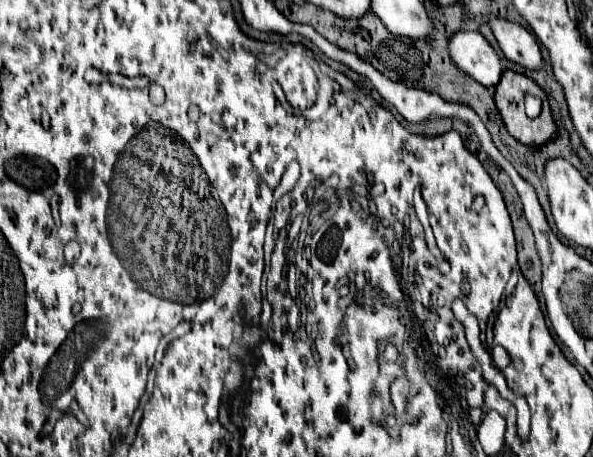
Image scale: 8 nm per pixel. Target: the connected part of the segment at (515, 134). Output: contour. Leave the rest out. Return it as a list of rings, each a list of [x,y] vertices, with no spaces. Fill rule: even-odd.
[[[506,70],[506,72],[502,74],[500,84],[494,88],[494,100],[496,100],[498,112],[500,112],[502,120],[504,120],[504,124],[506,124],[506,128],[508,128],[510,136],[512,136],[512,138],[516,138],[518,142],[522,142],[522,144],[530,146],[530,148],[540,148],[540,146],[544,146],[544,144],[552,142],[552,140],[558,136],[558,132],[556,132],[556,124],[554,124],[554,118],[552,118],[552,112],[550,112],[550,106],[548,106],[548,98],[546,98],[546,94],[544,94],[538,86],[536,86],[536,90],[532,90],[532,88],[534,88],[532,84],[534,84],[534,82],[532,82],[530,78],[526,78],[526,76],[522,76],[522,74],[516,74],[516,72],[512,72],[512,70]],[[530,90],[532,90],[534,94],[538,94],[538,96],[544,100],[544,110],[540,112],[540,116],[538,116],[538,118],[528,118],[528,116],[526,116],[526,112],[524,112],[524,94],[526,94],[526,92],[530,92]]]

